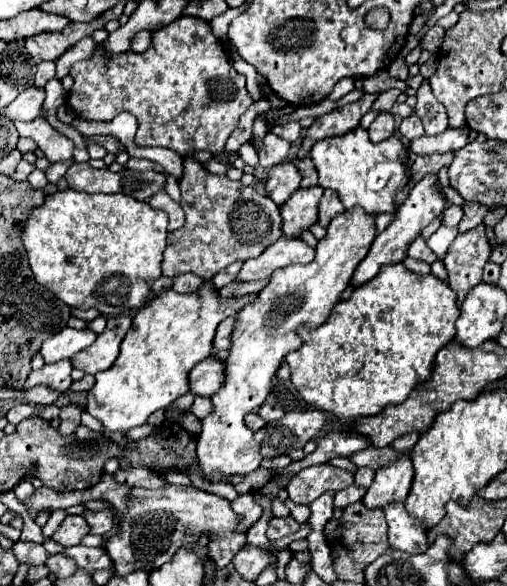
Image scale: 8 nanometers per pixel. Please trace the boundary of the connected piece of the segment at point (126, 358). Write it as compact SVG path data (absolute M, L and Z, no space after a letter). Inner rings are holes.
M211 279L203 281L201 287L193 293L177 293L173 289L159 293L155 299L151 299L147 305L143 305L137 311L137 315L133 317L133 325L121 343L121 353L119 353L117 361L113 363L113 367L95 375L97 381L87 397L87 413L101 419L101 423L109 431L127 431L127 429L147 423L147 417L151 413L155 413L157 409L169 407L177 397L181 397L189 391L189 369L193 369L193 365L197 365L199 361L203 361L205 357L211 355L213 333L215 333L217 325L223 319L235 315L251 299L253 299L253 295L227 297L227 299L219 297Z

